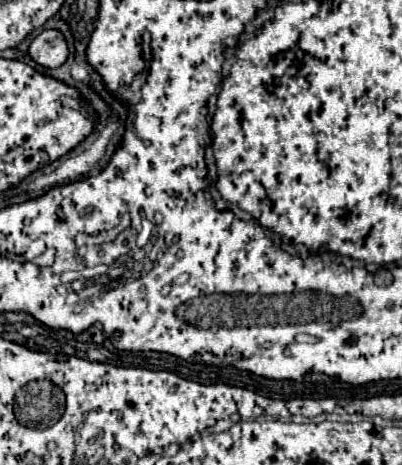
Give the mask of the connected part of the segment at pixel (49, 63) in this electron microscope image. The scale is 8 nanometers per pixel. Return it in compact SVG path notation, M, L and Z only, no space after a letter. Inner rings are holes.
M43 30L31 40L27 54L43 68L57 68L67 60L67 46L57 30Z

